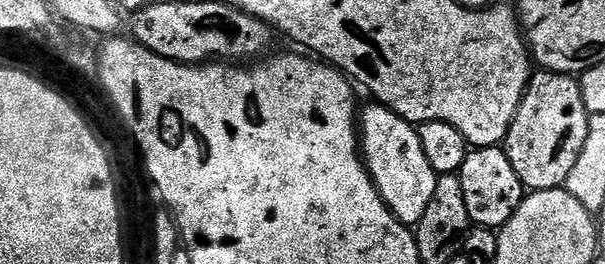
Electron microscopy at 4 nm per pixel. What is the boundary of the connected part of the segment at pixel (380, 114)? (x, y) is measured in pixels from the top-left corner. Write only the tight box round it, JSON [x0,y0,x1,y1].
[361,102,440,226]

